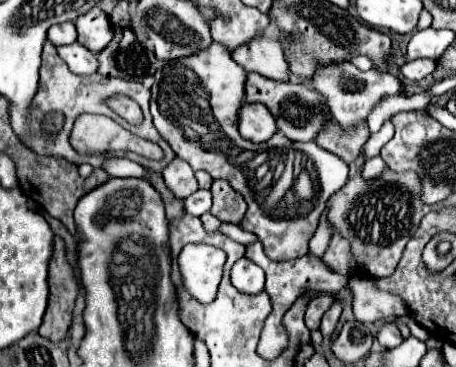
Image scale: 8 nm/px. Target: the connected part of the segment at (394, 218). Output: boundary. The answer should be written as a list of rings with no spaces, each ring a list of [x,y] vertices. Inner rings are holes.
[[[386,169],[376,179],[364,179],[362,173],[348,177],[346,185],[330,197],[330,209],[326,213],[328,223],[350,241],[350,251],[356,259],[356,267],[374,279],[394,273],[402,251],[410,239],[410,231],[420,225],[420,219],[432,211],[430,205],[420,203],[420,177],[414,171],[396,173]]]

